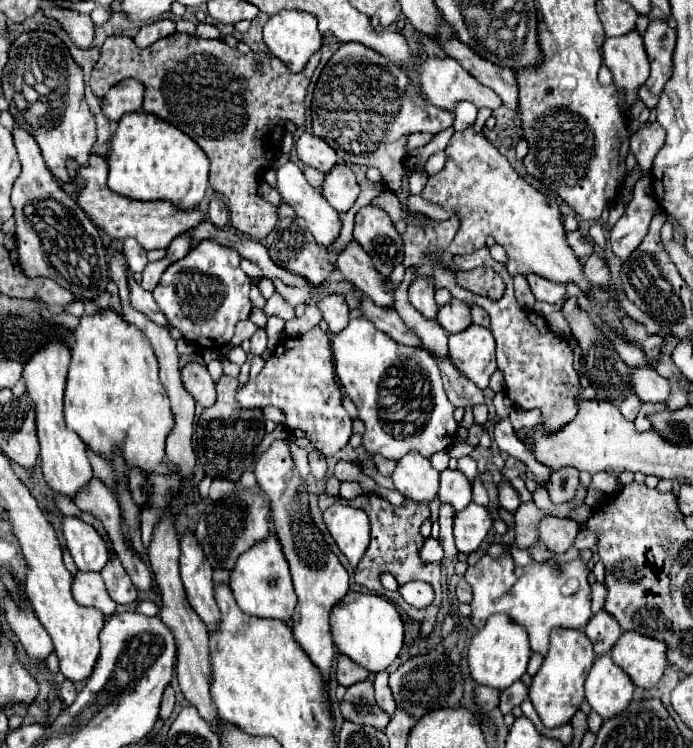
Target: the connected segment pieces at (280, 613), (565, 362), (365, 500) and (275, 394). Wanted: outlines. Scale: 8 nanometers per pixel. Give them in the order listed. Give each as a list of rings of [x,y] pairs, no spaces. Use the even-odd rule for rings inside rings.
[[[272,531],[266,539],[260,539],[250,547],[246,553],[242,553],[230,571],[230,585],[232,593],[238,601],[238,607],[254,617],[262,619],[280,619],[288,621],[294,613],[296,607],[296,593],[292,587],[292,577],[290,577],[290,567],[288,561],[282,553],[280,539]]]
[[[488,249],[478,251],[480,265],[494,267],[494,271],[504,279],[504,295],[502,299],[482,299],[482,295],[476,295],[464,287],[460,287],[456,281],[438,281],[438,287],[450,289],[452,297],[464,301],[464,303],[478,303],[486,309],[490,315],[490,331],[496,339],[496,359],[498,369],[504,375],[504,391],[514,401],[514,405],[522,409],[540,409],[542,411],[542,423],[550,423],[552,427],[562,427],[562,423],[568,423],[576,415],[576,393],[578,393],[578,375],[574,371],[574,355],[566,343],[566,339],[558,337],[550,331],[546,319],[534,311],[526,311],[518,307],[514,299],[512,289],[512,277],[508,275],[506,267],[502,263],[496,263]]]
[[[370,493],[368,495],[360,495],[358,497],[358,509],[362,509],[368,517],[370,517],[370,525],[372,525],[372,539],[362,561],[358,563],[356,567],[356,573],[354,573],[354,579],[360,587],[364,587],[366,591],[372,591],[376,595],[384,595],[388,599],[392,599],[394,603],[398,603],[406,613],[408,617],[420,621],[422,625],[422,633],[424,635],[430,635],[430,631],[434,629],[434,623],[436,623],[436,615],[438,615],[438,609],[440,609],[440,603],[442,603],[442,583],[440,583],[440,565],[438,563],[432,563],[432,565],[426,565],[420,561],[418,557],[418,549],[422,547],[424,543],[424,537],[420,535],[420,525],[424,521],[430,519],[430,509],[428,505],[420,505],[420,503],[410,503],[410,501],[404,501],[402,507],[394,507],[392,503],[388,503],[386,499]],[[382,571],[388,571],[396,577],[398,585],[404,585],[408,581],[428,581],[436,593],[434,601],[430,607],[426,609],[416,609],[412,605],[408,605],[402,595],[398,591],[390,593],[386,591],[380,581],[378,581],[378,575]]]
[[[318,327],[300,337],[286,337],[278,343],[272,357],[254,381],[238,389],[236,401],[240,407],[280,407],[284,425],[290,427],[294,437],[308,439],[324,457],[338,453],[352,435],[352,419],[342,405],[342,391],[334,373],[332,345],[328,333]]]

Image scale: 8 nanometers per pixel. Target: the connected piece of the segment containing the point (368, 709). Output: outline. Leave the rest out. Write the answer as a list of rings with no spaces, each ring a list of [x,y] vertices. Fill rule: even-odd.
[[[370,681],[354,683],[344,695],[340,703],[340,711],[342,711],[342,717],[348,721],[372,725],[378,729],[384,729],[390,721],[386,719],[386,713],[380,707],[376,707],[376,713],[374,713],[374,689]]]

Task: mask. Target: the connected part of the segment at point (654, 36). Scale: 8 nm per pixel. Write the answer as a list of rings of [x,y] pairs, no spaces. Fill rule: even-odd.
[[[666,19],[650,21],[644,33],[644,47],[652,69],[646,81],[646,87],[650,89],[652,95],[658,95],[664,83],[672,75],[672,53],[676,47],[676,29],[670,27]]]

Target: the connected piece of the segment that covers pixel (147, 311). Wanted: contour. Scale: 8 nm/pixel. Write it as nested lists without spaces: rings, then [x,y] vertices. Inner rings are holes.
[[[128,271],[128,281],[130,281],[130,301],[132,301],[132,307],[138,309],[138,311],[142,311],[144,315],[148,315],[154,323],[168,327],[170,323],[168,323],[166,317],[162,315],[160,307],[154,303],[152,293],[146,291],[146,289],[142,289],[142,285],[132,277],[130,271]]]

